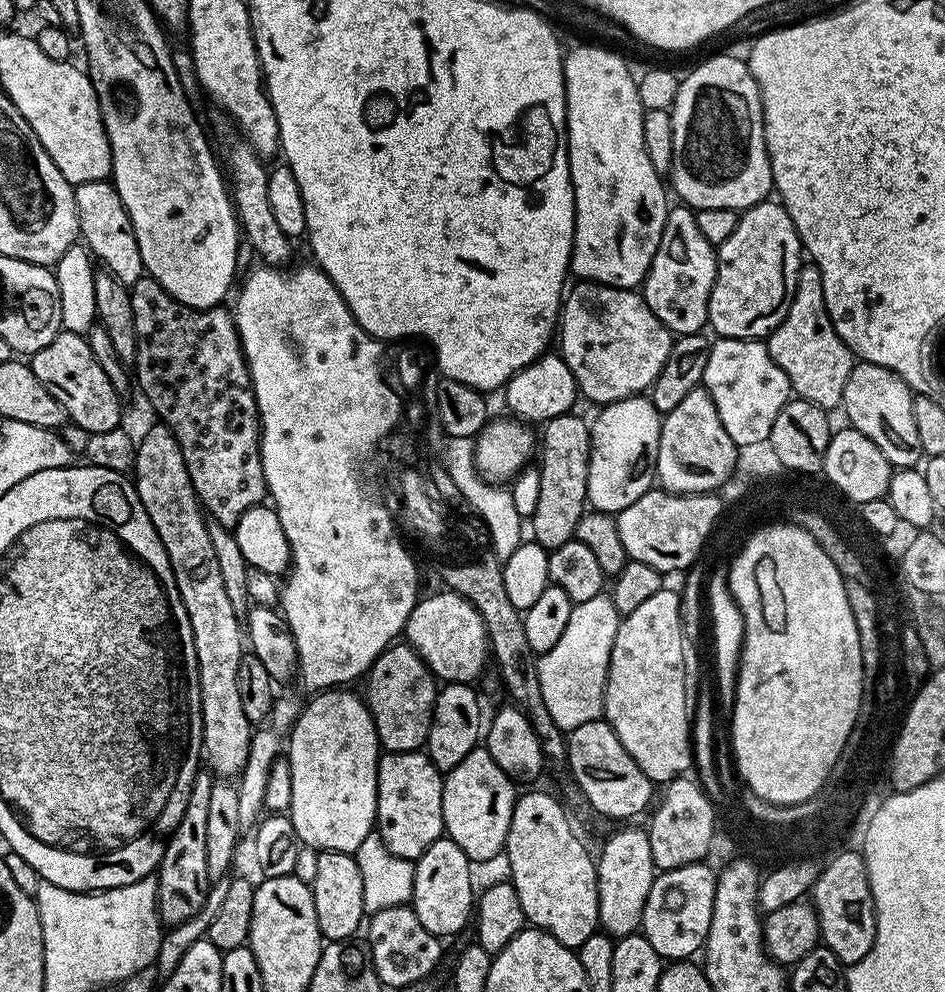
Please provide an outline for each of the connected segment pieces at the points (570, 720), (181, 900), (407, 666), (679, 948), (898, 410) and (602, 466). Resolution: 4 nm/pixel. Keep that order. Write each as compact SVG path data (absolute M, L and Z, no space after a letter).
M608 594L573 604L562 638L558 638L557 644L537 659L538 682L542 682L542 699L546 702L546 710L550 710L550 718L554 718L561 732L570 733L586 722L594 722L603 717L604 688L608 685L608 663L614 650L614 638L618 634L621 619L620 612Z
M197 771L190 790L190 798L186 802L186 810L178 826L171 829L164 844L164 857L160 859L156 876L158 882L156 909L161 921L168 926L175 926L181 924L183 920L194 918L194 914L198 914L204 907L204 898L210 887L206 870L206 825L213 783L213 777L207 771Z
M407 642L393 643L366 673L366 703L374 718L376 733L384 752L415 752L428 743L432 711L436 705L438 681L426 662Z
M701 862L660 872L650 886L644 907L642 935L665 961L687 961L705 947L710 930L710 914L714 914L717 875L715 867L712 869L708 862Z
M857 363L850 378L846 378L842 412L848 415L847 423L866 434L866 438L870 438L874 446L886 454L896 470L916 468L924 456L922 441L918 438L918 426L914 426L913 399L913 389L908 387L905 380L877 364Z
M644 394L605 404L599 412L600 417L596 424L594 420L590 428L592 455L588 457L588 504L597 512L615 514L626 510L630 502L638 502L638 498L642 498L642 494L646 494L653 487L662 413Z

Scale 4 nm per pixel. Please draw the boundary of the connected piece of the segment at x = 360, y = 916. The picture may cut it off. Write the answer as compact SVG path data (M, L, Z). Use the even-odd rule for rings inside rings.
M320 852L316 869L310 875L314 894L314 911L318 914L318 930L325 941L351 941L356 931L361 931L366 920L362 902L362 870L358 870L355 855L350 852Z

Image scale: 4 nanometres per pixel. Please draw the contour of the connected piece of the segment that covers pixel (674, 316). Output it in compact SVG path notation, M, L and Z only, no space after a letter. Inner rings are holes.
M687 206L669 207L666 226L642 285L646 306L676 336L703 333L709 327L708 303L716 277L717 249L698 230L696 212Z

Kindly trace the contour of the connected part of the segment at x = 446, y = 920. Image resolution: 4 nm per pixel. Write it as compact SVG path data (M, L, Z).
M435 840L420 859L415 861L414 894L410 906L418 914L418 922L438 938L452 936L469 927L474 916L474 892L472 896L472 872L468 855L453 840Z

